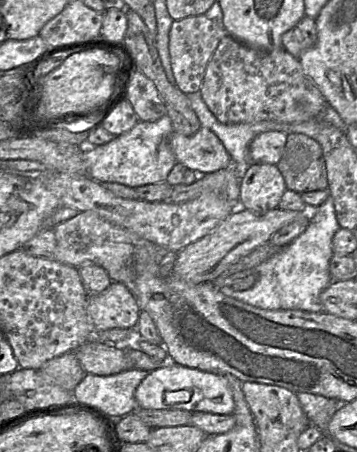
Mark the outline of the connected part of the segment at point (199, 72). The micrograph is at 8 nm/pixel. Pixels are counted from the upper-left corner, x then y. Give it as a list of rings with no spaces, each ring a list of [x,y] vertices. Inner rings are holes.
[[[205,14],[173,21],[169,32],[169,55],[176,86],[183,93],[200,91],[206,66],[220,40],[227,34],[223,22],[211,20]]]

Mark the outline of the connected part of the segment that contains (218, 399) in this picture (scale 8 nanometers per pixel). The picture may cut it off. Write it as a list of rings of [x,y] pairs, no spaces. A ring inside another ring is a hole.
[[[167,362],[160,367],[149,372],[147,376],[141,381],[135,390],[135,399],[138,403],[138,408],[144,409],[173,409],[173,410],[187,410],[190,412],[207,412],[218,415],[231,415],[234,412],[235,404],[232,392],[229,388],[228,382],[223,374],[215,374],[205,372],[196,368],[186,367],[174,362]],[[187,390],[191,393],[190,399],[186,402],[180,402],[180,394],[170,396],[170,392]]]

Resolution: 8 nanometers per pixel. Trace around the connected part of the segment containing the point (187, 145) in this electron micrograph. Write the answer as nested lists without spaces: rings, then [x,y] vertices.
[[[201,126],[191,136],[173,131],[169,143],[176,161],[187,169],[208,174],[232,165],[232,159],[222,142],[206,127]]]

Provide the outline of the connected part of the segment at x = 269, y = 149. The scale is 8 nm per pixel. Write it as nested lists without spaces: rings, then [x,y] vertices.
[[[266,131],[258,134],[249,145],[252,162],[277,164],[287,141],[287,134],[281,131]]]

